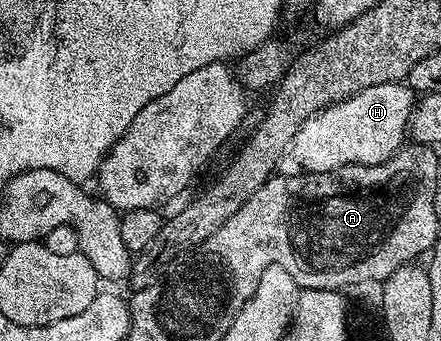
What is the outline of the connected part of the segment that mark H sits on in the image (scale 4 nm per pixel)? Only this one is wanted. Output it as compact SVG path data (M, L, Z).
M404 82L371 85L371 89L363 89L343 101L332 103L327 109L315 113L307 121L303 121L299 133L295 133L295 137L291 137L289 146L281 152L280 174L327 173L356 163L359 165L379 165L383 161L387 161L397 151L400 151L406 142L409 119L413 116L414 106L415 92Z

